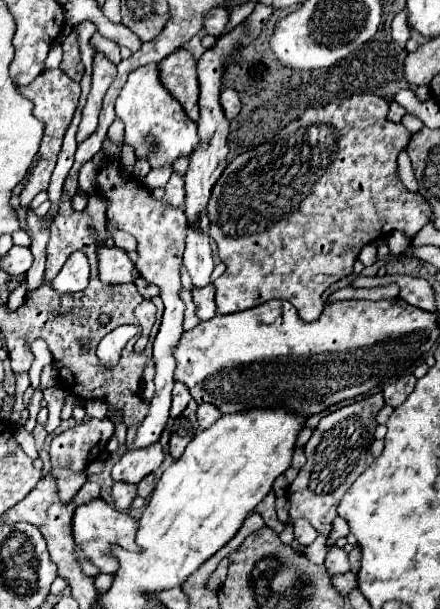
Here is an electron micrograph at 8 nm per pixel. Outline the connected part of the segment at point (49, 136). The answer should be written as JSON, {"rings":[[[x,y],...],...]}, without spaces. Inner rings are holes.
{"rings":[[[55,68],[55,70],[43,70],[43,74],[39,74],[31,84],[21,86],[19,92],[33,102],[33,116],[45,124],[45,132],[43,132],[43,140],[41,140],[41,148],[39,148],[39,160],[37,160],[31,176],[27,178],[23,192],[19,194],[21,206],[27,208],[27,206],[31,204],[31,200],[33,200],[39,192],[47,190],[47,186],[49,186],[49,178],[51,178],[51,174],[53,174],[55,160],[57,160],[57,154],[59,154],[59,150],[61,150],[65,130],[67,130],[67,126],[69,126],[69,122],[71,122],[71,118],[73,118],[73,112],[75,112],[75,108],[77,108],[77,100],[79,100],[79,94],[81,94],[81,86],[79,86],[79,82],[71,80],[63,70]]]}

